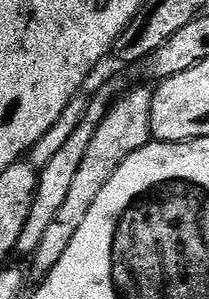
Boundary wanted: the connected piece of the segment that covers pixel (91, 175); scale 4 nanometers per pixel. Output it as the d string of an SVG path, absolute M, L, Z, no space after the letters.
M137 89L126 92L114 101L113 106L107 111L103 123L99 123L99 131L95 131L95 139L91 139L91 144L87 147L87 155L83 155L83 163L79 166L78 173L71 183L71 188L67 194L67 200L59 210L59 215L47 223L47 231L43 234L43 239L39 242L39 247L31 254L33 261L33 273L37 279L43 279L53 270L55 263L63 259L67 252L67 247L71 247L71 239L75 239L75 231L83 224L83 219L87 219L87 211L95 204L95 199L103 187L123 167L123 163L135 151L139 151L144 145L150 144L153 132L151 131L151 103L153 102L153 89Z

